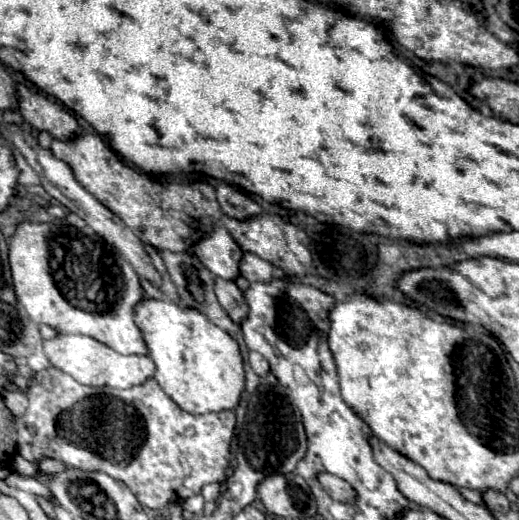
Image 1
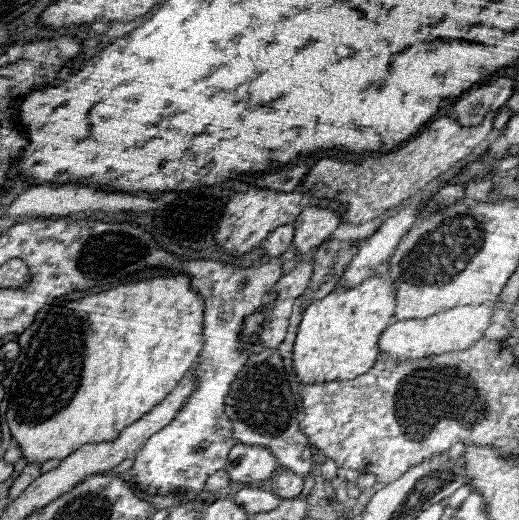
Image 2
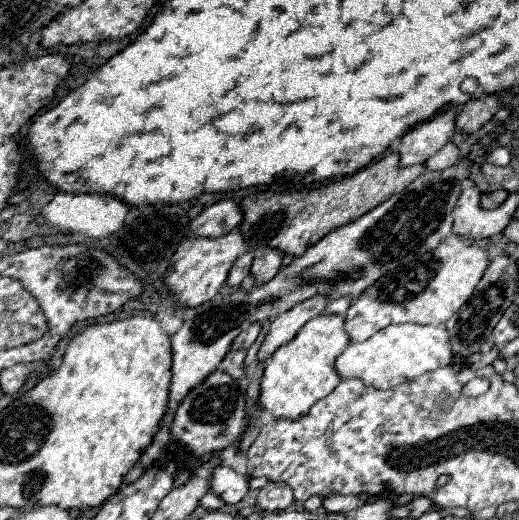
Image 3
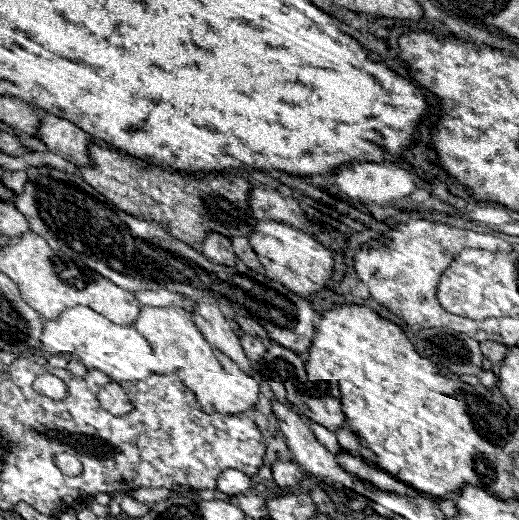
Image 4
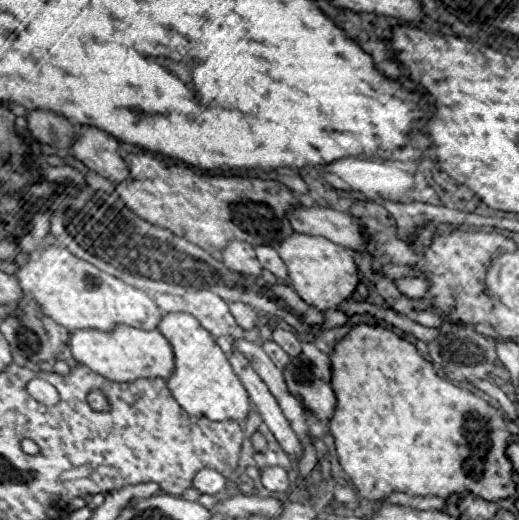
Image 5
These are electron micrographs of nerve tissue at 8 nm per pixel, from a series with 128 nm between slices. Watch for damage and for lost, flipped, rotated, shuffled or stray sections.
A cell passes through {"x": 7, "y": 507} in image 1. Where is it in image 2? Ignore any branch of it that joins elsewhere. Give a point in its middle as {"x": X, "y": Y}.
{"x": 500, "y": 482}

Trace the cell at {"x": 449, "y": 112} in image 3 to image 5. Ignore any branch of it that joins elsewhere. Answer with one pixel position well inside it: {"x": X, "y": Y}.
{"x": 100, "y": 153}

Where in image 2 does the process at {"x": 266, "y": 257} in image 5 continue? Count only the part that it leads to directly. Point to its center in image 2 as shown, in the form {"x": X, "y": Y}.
{"x": 280, "y": 240}

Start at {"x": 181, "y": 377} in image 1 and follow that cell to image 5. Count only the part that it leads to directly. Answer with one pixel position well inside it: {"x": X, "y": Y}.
{"x": 203, "y": 383}

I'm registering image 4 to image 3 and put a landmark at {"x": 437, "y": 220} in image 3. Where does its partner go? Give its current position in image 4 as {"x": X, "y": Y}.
{"x": 38, "y": 206}

